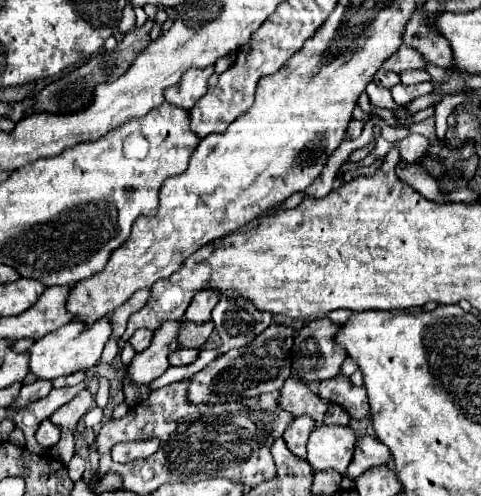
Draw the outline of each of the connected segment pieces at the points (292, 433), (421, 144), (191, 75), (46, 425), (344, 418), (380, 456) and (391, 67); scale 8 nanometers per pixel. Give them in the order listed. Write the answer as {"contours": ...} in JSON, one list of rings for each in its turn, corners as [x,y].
{"contours":[[[[298,416],[292,420],[292,424],[286,428],[284,432],[284,442],[288,446],[288,450],[298,456],[298,458],[306,458],[306,444],[308,444],[308,436],[314,430],[314,422],[308,416]]],[[[409,134],[403,141],[400,141],[398,147],[400,156],[407,162],[414,163],[426,155],[429,145],[428,138],[419,134]]],[[[208,66],[202,70],[192,68],[190,72],[184,72],[182,80],[164,92],[166,100],[178,108],[190,110],[200,100],[200,96],[206,94],[206,88],[208,88],[206,82],[212,74],[214,74],[214,66]]],[[[46,418],[46,420],[40,424],[40,428],[36,430],[36,442],[38,442],[42,448],[50,448],[50,446],[54,446],[58,440],[60,440],[60,428]]],[[[328,404],[328,412],[324,418],[324,424],[338,424],[338,426],[346,426],[350,422],[350,416],[344,408],[340,408],[338,404]]],[[[364,436],[358,440],[358,448],[354,450],[354,458],[348,466],[348,478],[356,480],[368,468],[382,466],[388,462],[390,462],[390,450],[382,442],[378,442],[376,438]]],[[[400,46],[398,52],[394,52],[384,64],[382,64],[382,70],[388,70],[388,72],[404,72],[404,70],[412,70],[412,68],[424,68],[426,62],[422,60],[420,52],[414,50],[414,48],[408,48],[408,46]]]]}

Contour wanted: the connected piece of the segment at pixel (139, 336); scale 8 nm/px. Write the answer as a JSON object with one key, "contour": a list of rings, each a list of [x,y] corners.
{"contour":[[[140,328],[140,330],[136,330],[136,332],[130,336],[128,342],[132,344],[132,348],[134,348],[136,352],[142,352],[142,350],[146,350],[146,348],[150,346],[152,336],[154,336],[152,330],[148,330],[148,328]]]}

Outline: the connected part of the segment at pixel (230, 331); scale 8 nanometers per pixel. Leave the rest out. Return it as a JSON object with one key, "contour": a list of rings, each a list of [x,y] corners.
{"contour":[[[220,300],[212,310],[212,322],[222,340],[220,352],[228,352],[250,344],[250,340],[272,324],[272,316],[258,312],[252,304],[246,304],[246,300]]]}

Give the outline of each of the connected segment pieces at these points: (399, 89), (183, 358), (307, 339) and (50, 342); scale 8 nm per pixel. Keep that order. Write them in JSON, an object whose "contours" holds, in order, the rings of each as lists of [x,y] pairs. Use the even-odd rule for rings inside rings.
{"contours":[[[[422,82],[422,84],[414,84],[414,86],[404,86],[404,84],[398,84],[392,88],[392,96],[394,96],[394,102],[396,104],[406,104],[418,96],[424,96],[424,94],[430,94],[434,90],[434,84],[432,82]]],[[[178,348],[170,354],[170,364],[172,366],[186,366],[192,364],[198,358],[198,350],[194,348]]],[[[316,318],[302,326],[292,344],[292,370],[304,382],[320,382],[338,376],[346,352],[334,342],[338,324]]],[[[106,316],[106,320],[96,320],[90,330],[82,330],[82,324],[78,324],[78,320],[76,320],[76,322],[70,322],[54,332],[38,338],[28,350],[30,374],[34,374],[36,378],[54,380],[58,376],[68,376],[68,374],[92,368],[100,360],[102,348],[108,342],[110,332],[112,332],[112,328],[110,328],[108,316]]]]}

